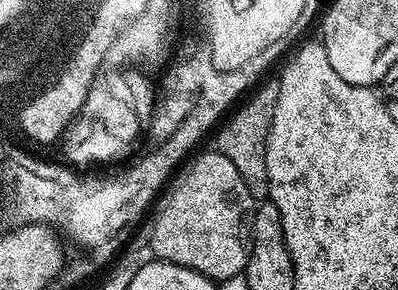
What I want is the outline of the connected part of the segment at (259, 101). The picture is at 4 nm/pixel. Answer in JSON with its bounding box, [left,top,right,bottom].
[215,80,279,202]

